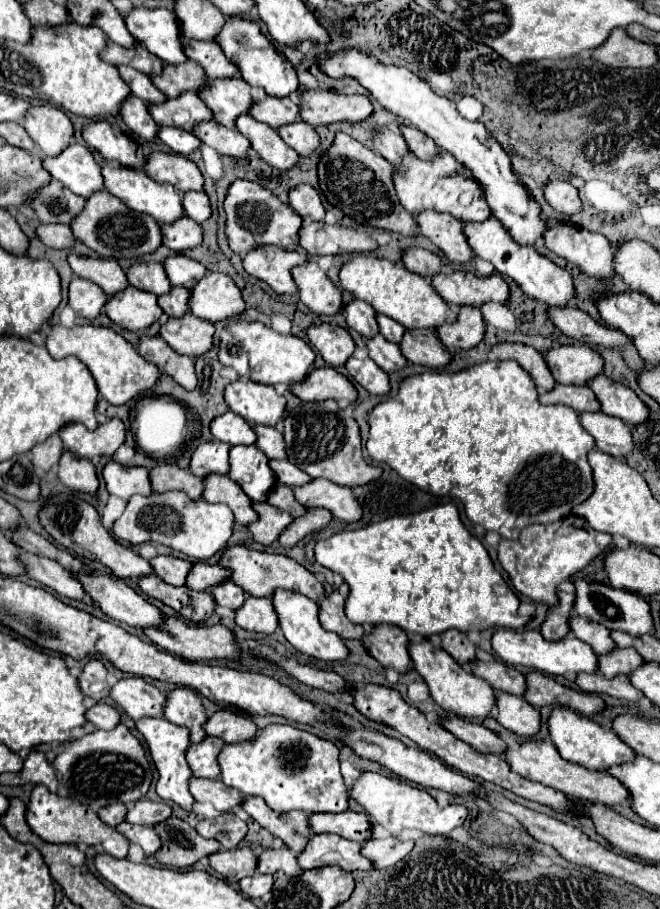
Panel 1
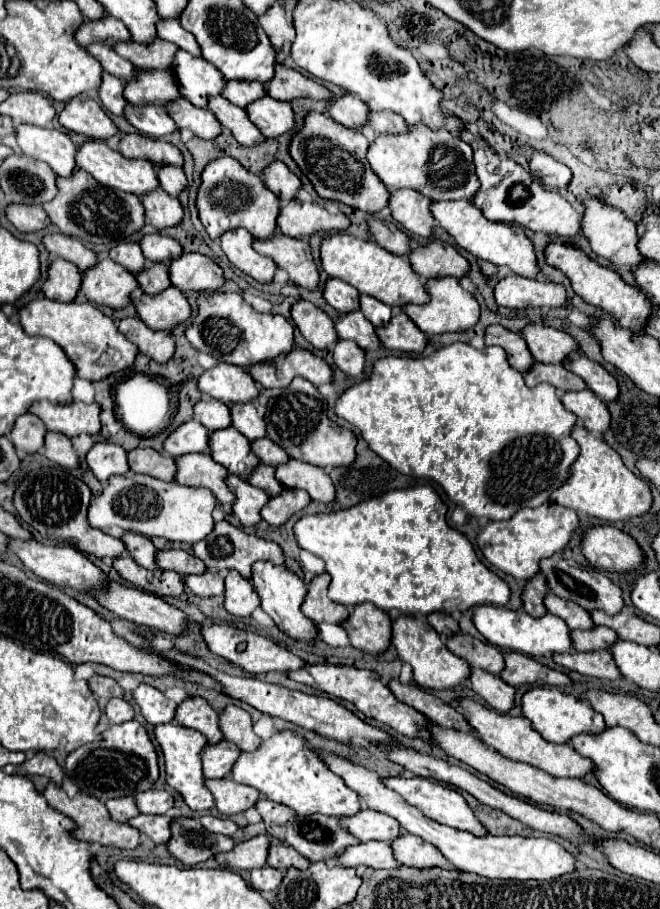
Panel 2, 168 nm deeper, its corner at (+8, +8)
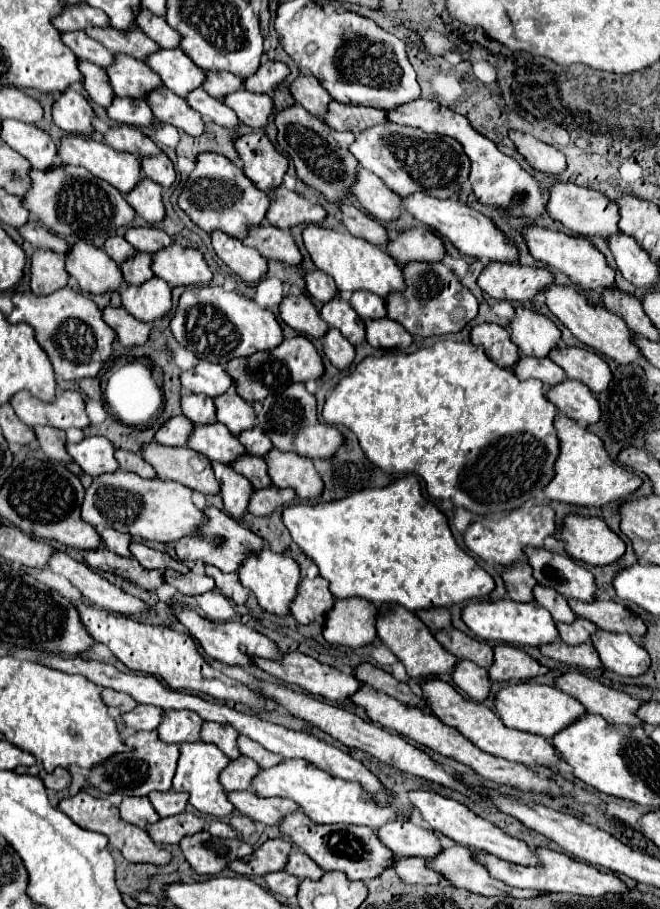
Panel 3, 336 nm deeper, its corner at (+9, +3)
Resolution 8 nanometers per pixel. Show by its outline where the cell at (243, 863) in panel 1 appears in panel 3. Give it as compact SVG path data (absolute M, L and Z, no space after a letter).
M269 839L261 847L257 847L251 857L231 861L229 869L243 877L263 877L273 871L283 871L291 849L293 845L285 839Z

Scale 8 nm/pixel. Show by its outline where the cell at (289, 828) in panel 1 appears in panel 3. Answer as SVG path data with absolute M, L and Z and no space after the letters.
M295 811L283 819L279 829L291 837L291 841L303 849L323 871L343 871L351 881L371 881L379 877L383 871L391 869L391 865L397 861L397 855L385 847L377 831L371 827L359 827L359 825L319 825L313 823L303 811Z

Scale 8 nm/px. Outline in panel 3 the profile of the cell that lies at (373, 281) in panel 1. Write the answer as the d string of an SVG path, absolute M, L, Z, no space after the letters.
M315 223L307 225L301 235L307 253L311 255L311 261L315 263L317 269L323 269L335 279L339 293L353 293L357 289L367 289L379 297L385 297L391 291L403 289L401 267L381 247L365 239L357 239L345 229L325 229Z

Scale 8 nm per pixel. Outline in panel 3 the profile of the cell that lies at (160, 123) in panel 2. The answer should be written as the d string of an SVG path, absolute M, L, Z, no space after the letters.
M113 97L111 105L107 107L109 119L113 119L119 125L151 125L153 113L145 99L133 99L133 97Z

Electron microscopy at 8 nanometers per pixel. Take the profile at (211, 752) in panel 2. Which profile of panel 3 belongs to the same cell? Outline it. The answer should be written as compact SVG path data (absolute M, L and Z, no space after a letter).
M243 755L239 759L233 759L233 763L221 773L219 779L225 785L227 793L247 791L247 789L251 789L251 783L259 775L259 771L261 771L261 767Z

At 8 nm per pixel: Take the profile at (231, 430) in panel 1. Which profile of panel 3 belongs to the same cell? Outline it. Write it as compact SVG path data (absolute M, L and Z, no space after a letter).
M183 393L181 395L181 411L195 425L215 423L215 405L213 405L213 399L207 395Z

